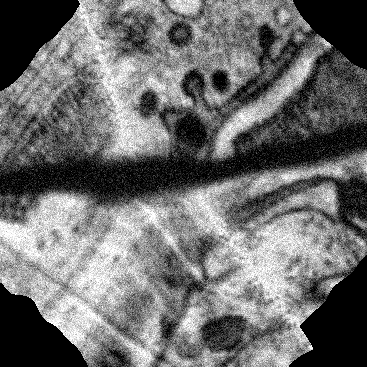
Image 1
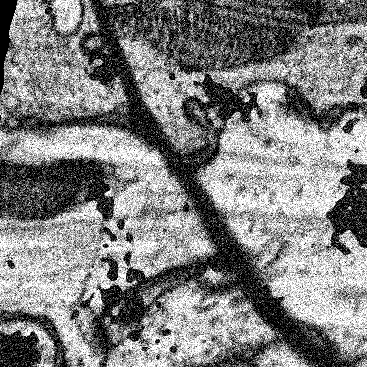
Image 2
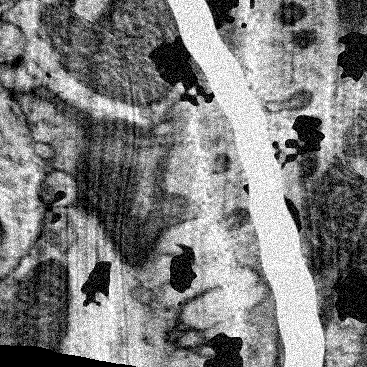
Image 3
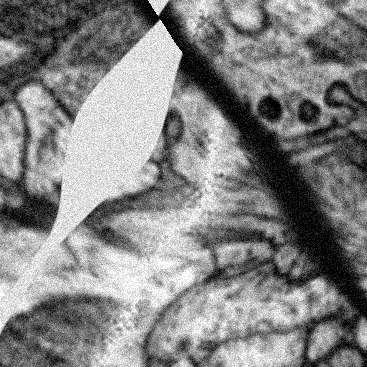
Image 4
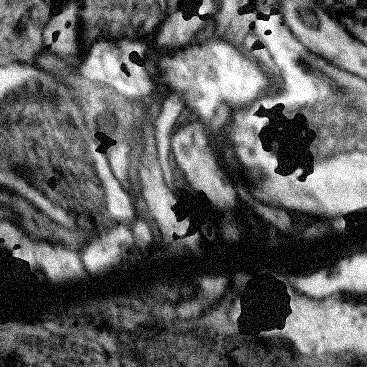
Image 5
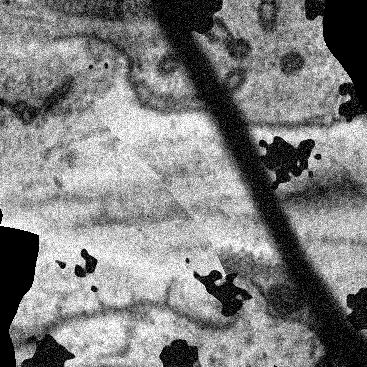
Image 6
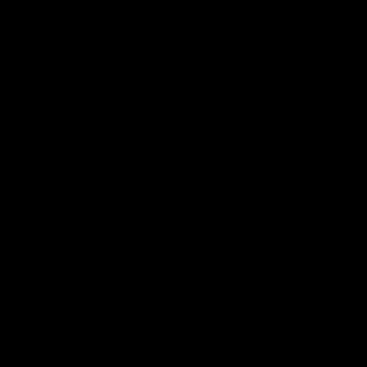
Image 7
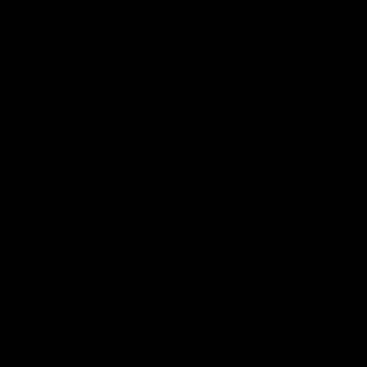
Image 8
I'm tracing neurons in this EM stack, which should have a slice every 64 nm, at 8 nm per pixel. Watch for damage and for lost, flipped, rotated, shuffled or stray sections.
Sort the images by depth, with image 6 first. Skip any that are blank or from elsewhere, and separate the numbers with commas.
6, 2, 1, 3, 4, 5

